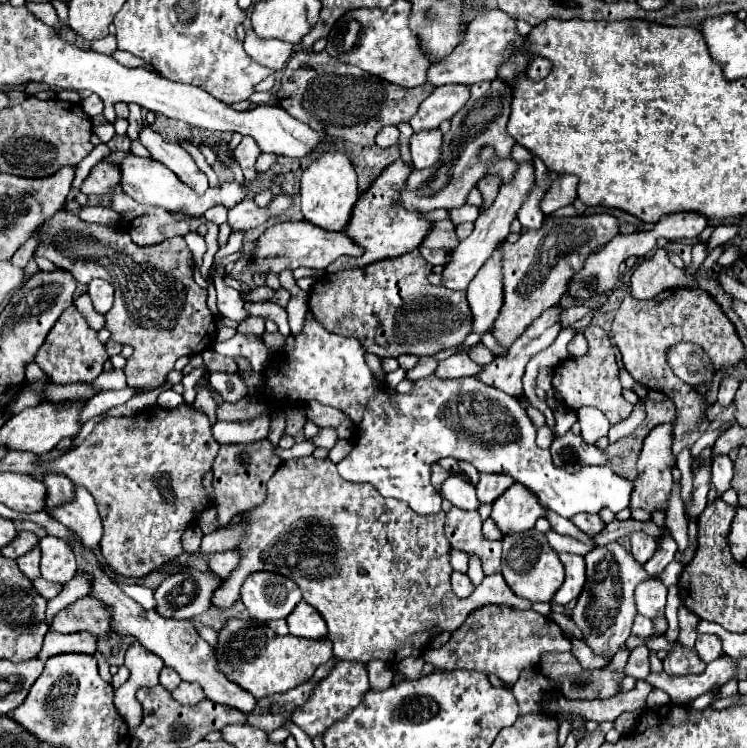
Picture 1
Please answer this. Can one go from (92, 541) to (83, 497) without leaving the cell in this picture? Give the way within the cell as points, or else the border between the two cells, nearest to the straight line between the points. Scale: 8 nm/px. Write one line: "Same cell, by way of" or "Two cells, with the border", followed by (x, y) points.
Same cell, by way of (88, 519)

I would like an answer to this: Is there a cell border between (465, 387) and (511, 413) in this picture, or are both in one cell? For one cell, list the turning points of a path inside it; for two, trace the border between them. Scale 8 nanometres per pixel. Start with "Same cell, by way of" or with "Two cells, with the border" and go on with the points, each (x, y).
Same cell, by way of (510, 404), (512, 412)

